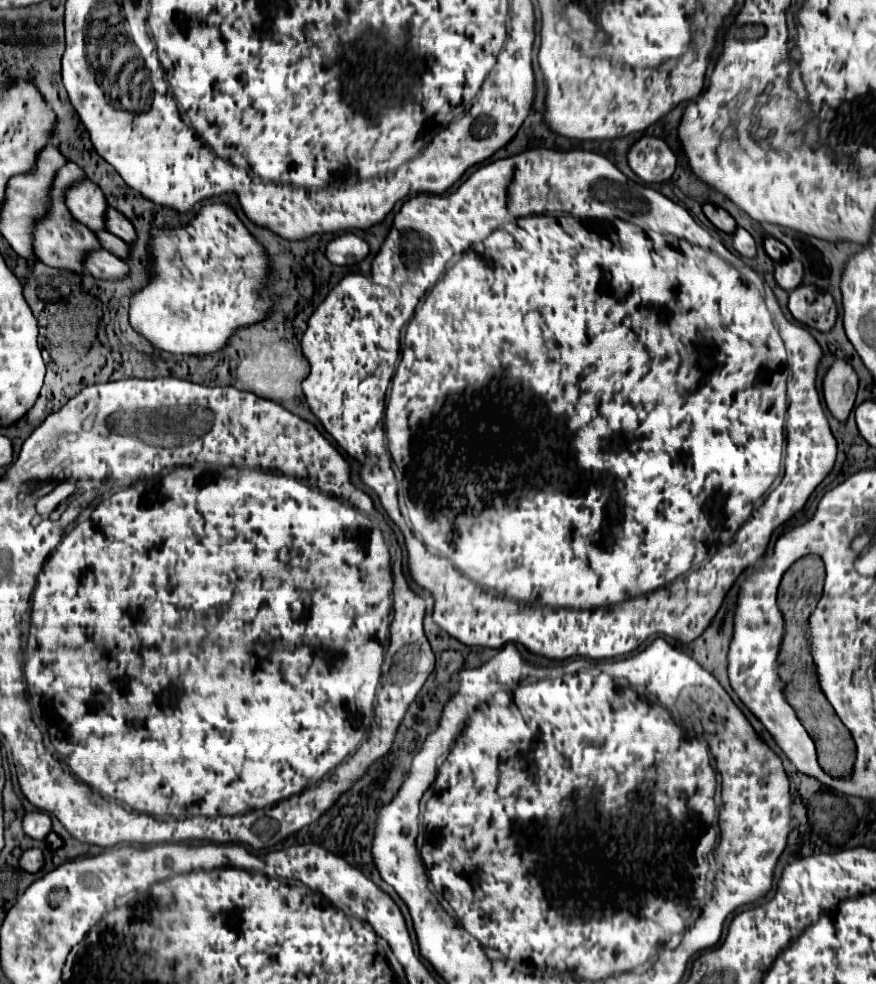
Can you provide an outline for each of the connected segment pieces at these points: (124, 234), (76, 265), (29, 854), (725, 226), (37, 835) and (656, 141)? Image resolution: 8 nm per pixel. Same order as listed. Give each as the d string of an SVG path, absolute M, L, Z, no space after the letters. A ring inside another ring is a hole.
M108 208L108 214L106 214L106 230L120 236L124 242L132 244L136 240L136 230L132 226L130 220L126 220L124 214L120 214L118 210L114 208Z
M68 162L66 166L62 166L58 170L58 176L52 184L52 210L48 212L48 216L44 220L38 222L36 230L34 230L34 250L40 262L52 266L52 268L60 268L60 270L70 270L74 274L84 274L84 256L88 256L88 252L92 248L102 248L100 242L96 240L96 234L86 228L84 224L80 224L78 220L74 220L74 216L68 212L66 204L64 204L64 192L74 184L86 180L84 170L80 166L76 166L74 162Z
M30 848L22 854L20 858L20 866L26 870L26 872L38 872L42 866L44 866L44 856L42 856L42 850L38 848Z
M704 204L704 214L706 214L706 218L708 218L718 230L728 232L728 234L734 234L736 222L734 222L734 218L732 218L726 210L716 208L716 206L712 206L712 204Z
M28 812L24 816L24 832L34 840L44 840L52 832L52 818L48 812Z
M642 136L628 150L632 172L645 184L664 182L674 174L676 156L662 138Z

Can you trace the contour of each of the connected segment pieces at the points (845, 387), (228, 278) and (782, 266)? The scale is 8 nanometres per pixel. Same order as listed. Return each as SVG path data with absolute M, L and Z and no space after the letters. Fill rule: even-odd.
M836 360L824 378L824 400L830 414L842 424L848 420L848 414L854 408L856 390L858 390L856 372L844 360Z
M206 204L188 226L170 230L152 226L150 232L150 252L154 258L152 270L156 272L156 276L142 292L132 296L130 324L148 342L152 342L156 350L164 350L170 354L206 356L222 350L236 328L256 324L266 318L270 300L260 296L260 288L268 282L268 258L264 256L264 248L244 228L244 224L228 204Z
M788 260L788 262L780 262L776 264L774 270L774 278L780 284L780 288L784 290L794 290L802 284L802 264L798 260Z

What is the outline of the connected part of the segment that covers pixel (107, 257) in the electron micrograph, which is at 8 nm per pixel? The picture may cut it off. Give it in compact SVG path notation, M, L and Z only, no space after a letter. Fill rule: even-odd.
M98 250L92 252L86 258L86 270L96 278L96 280L124 280L130 274L130 268L124 260L116 258L108 250Z

